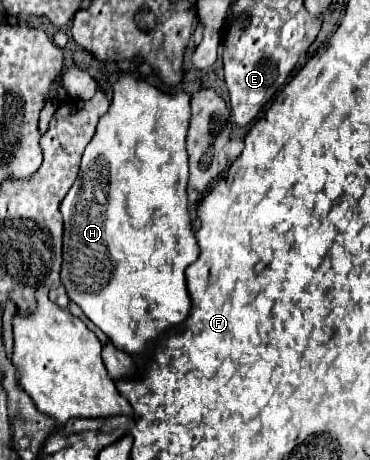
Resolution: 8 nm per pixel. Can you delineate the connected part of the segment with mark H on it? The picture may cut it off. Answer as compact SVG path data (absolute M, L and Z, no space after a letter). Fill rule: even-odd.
M124 75L116 85L114 85L114 97L110 103L108 113L100 119L98 129L94 139L88 143L84 155L82 155L82 167L80 173L72 185L72 189L68 191L68 195L64 197L60 211L64 215L64 261L62 261L62 273L60 279L66 285L66 293L70 297L72 303L76 303L84 315L98 325L112 341L112 345L120 351L126 351L130 355L148 351L158 337L180 325L180 321L188 319L188 313L192 309L190 305L190 295L188 295L188 287L186 287L186 267L190 263L194 263L198 259L198 243L194 239L192 227L190 227L190 215L188 215L188 205L186 205L186 183L188 183L188 155L186 155L186 136L190 121L190 100L188 93L160 93L156 87L134 79L132 75Z

